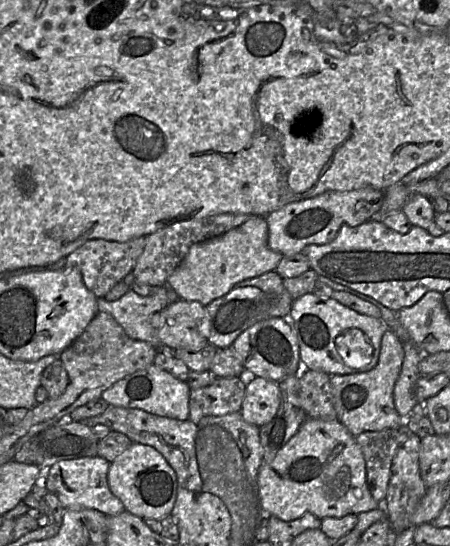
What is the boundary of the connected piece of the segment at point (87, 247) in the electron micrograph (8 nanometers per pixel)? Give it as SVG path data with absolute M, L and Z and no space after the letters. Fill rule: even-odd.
M145 237L131 239L127 242L117 242L103 239L94 239L85 242L72 253L58 261L57 265L47 266L62 268L65 266L77 267L86 287L97 298L104 297L113 286L122 281L125 276L132 272L135 264L145 247Z

